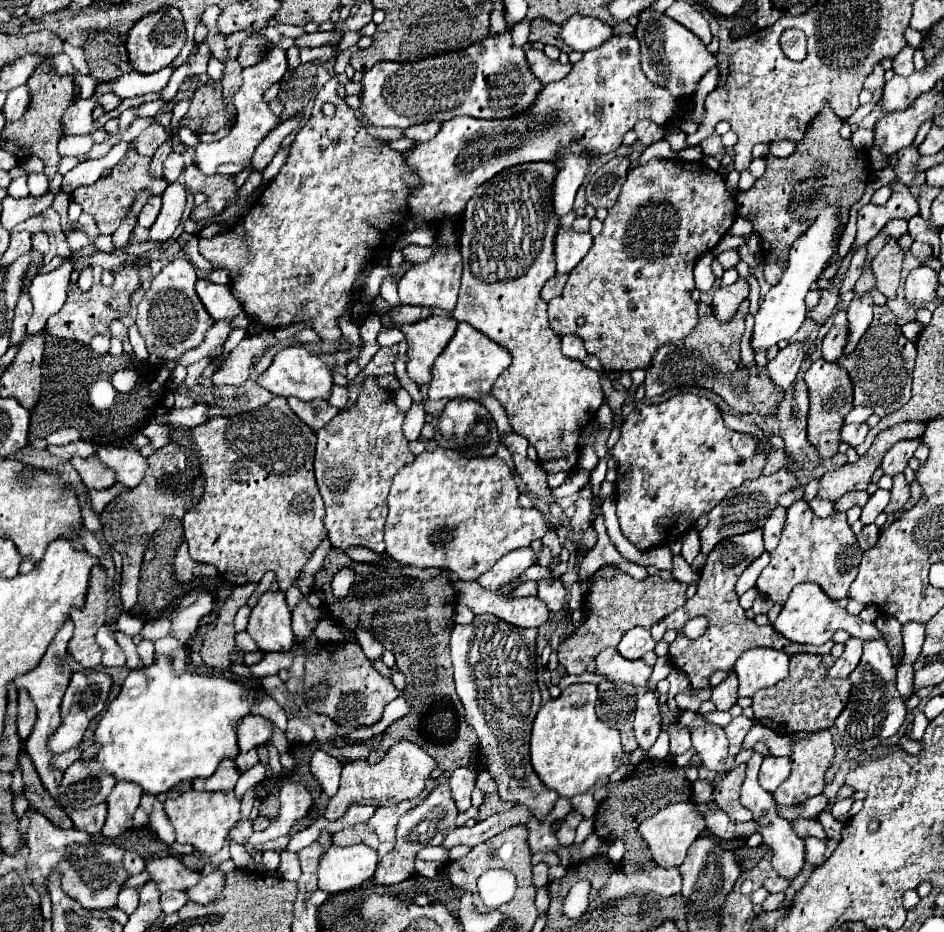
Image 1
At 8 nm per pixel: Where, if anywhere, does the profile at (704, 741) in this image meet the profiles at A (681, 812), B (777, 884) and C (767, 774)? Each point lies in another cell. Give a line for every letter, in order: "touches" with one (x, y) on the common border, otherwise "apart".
A: apart
B: apart
C: apart

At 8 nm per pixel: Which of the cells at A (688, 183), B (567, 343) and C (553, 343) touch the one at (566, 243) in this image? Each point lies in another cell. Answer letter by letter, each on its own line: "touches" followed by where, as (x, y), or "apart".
A: touches (583, 256)
B: apart
C: touches (554, 249)

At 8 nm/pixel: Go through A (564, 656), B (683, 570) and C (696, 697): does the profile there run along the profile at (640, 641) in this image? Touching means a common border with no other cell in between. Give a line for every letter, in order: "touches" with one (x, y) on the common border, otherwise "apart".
A: touches (629, 630)
B: apart
C: apart

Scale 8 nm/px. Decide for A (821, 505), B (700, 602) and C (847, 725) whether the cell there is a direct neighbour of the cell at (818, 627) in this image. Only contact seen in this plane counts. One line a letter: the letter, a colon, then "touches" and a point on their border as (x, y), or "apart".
A: apart
B: touches (795, 642)
C: touches (876, 639)

